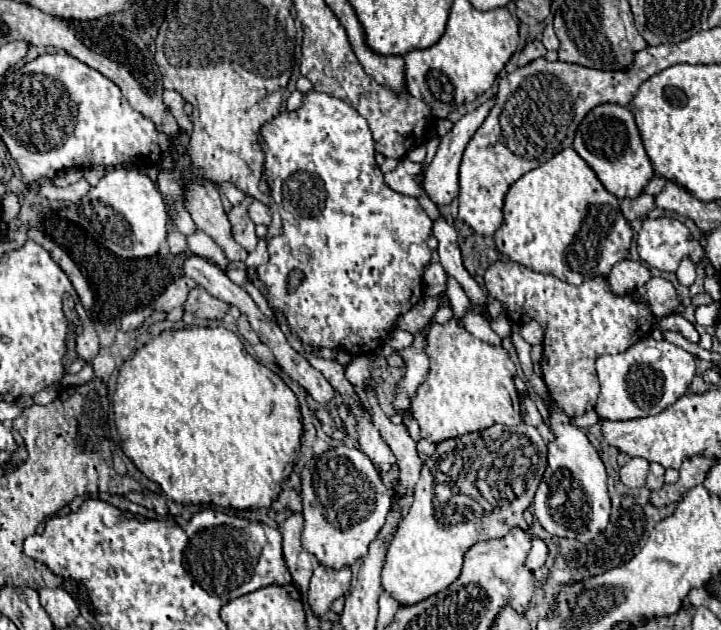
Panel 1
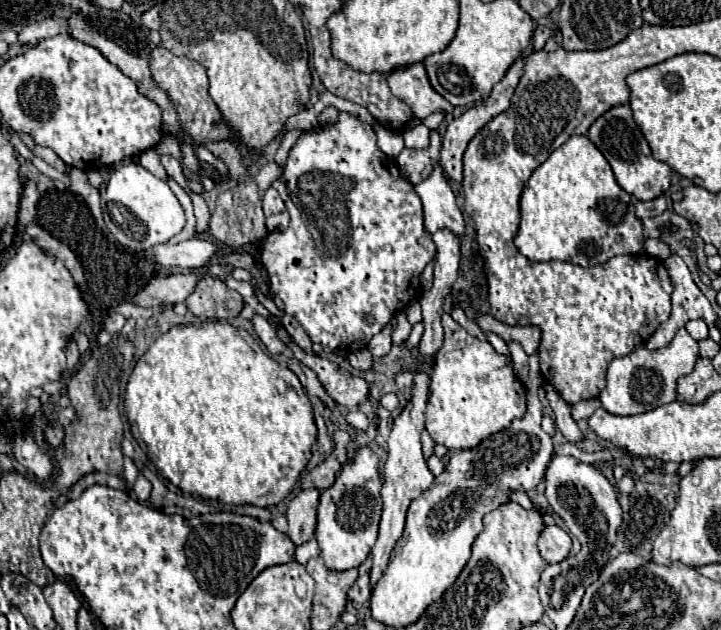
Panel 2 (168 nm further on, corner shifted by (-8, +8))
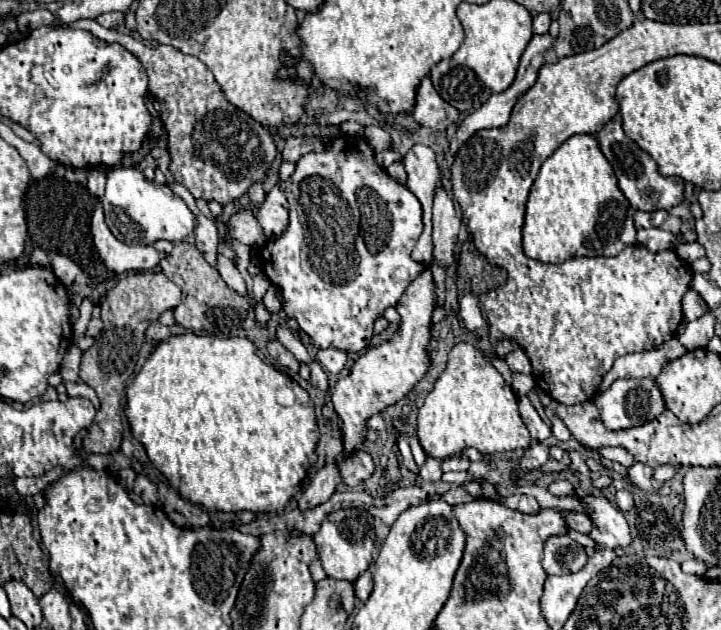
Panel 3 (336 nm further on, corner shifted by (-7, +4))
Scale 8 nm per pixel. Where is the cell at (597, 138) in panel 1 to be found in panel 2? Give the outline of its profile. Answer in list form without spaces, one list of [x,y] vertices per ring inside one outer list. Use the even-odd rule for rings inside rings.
[[[619,105],[609,109],[605,115],[601,115],[589,129],[589,139],[595,143],[595,147],[605,155],[609,165],[613,167],[617,183],[639,201],[651,201],[671,187],[671,167],[663,161],[657,161],[651,155],[651,149],[639,131],[637,123],[633,121],[633,113],[629,105]]]

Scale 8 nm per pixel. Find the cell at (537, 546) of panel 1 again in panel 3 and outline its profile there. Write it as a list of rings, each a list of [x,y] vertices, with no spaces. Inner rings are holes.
[[[554,535],[544,545],[544,571],[548,575],[576,573],[586,563],[584,547],[568,535]]]

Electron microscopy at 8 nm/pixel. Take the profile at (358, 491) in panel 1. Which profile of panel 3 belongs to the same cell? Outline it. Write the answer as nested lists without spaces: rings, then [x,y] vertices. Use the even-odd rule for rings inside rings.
[[[346,507],[340,511],[330,513],[324,521],[320,531],[312,537],[318,549],[318,557],[322,561],[322,567],[328,577],[334,579],[346,579],[356,581],[362,571],[368,569],[372,563],[372,551],[374,551],[374,517],[360,507]]]

